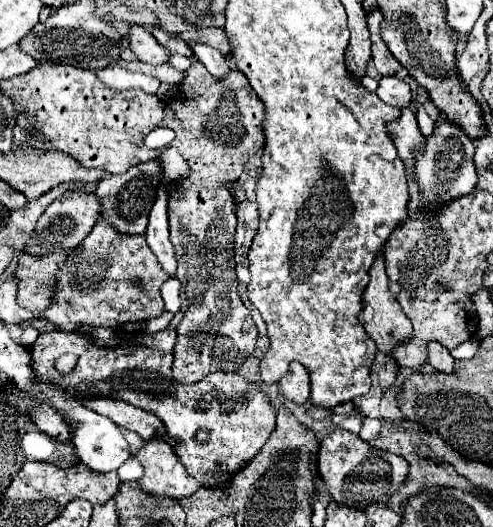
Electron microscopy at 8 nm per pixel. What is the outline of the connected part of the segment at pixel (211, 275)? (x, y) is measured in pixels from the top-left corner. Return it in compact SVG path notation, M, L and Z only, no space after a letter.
M195 61L187 71L185 81L181 83L181 91L189 93L195 99L173 99L167 103L163 127L169 127L177 133L173 139L173 147L187 159L191 177L181 179L171 185L169 191L169 227L171 227L171 243L175 245L177 255L177 271L175 277L181 281L181 311L183 319L177 325L177 343L173 347L173 378L179 383L191 384L201 381L205 375L213 371L237 371L245 363L245 359L255 351L257 327L251 319L249 309L243 305L237 293L237 275L233 263L233 235L235 235L235 199L223 187L225 181L237 181L243 173L243 167L251 155L263 149L263 103L255 93L241 93L241 87L249 87L247 79L241 71L233 69L225 79L213 79L209 71Z

